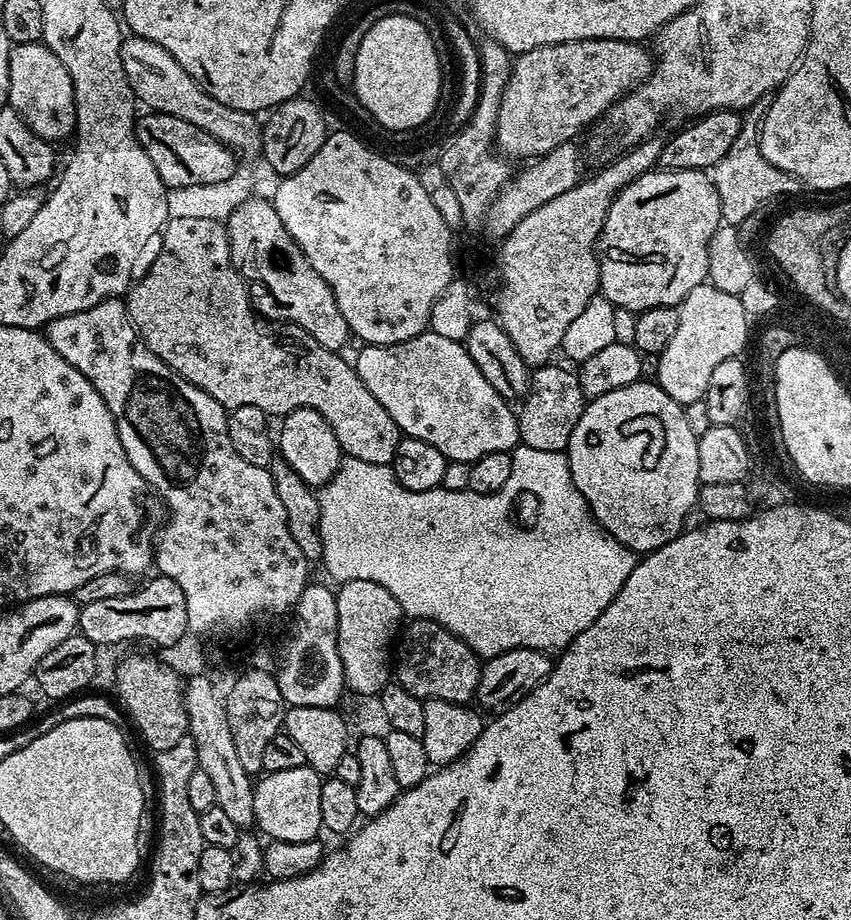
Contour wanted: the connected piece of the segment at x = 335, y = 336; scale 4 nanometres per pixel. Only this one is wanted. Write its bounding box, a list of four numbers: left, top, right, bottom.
[226,198,350,352]

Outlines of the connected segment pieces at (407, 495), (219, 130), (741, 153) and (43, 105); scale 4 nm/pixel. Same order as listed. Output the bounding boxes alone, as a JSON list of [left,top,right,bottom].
[[319,443,638,658],[120,34,264,157],[710,118,802,225],[8,44,76,142]]

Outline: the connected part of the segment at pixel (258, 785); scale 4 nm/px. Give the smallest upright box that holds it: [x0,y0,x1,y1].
[254,768,322,842]

